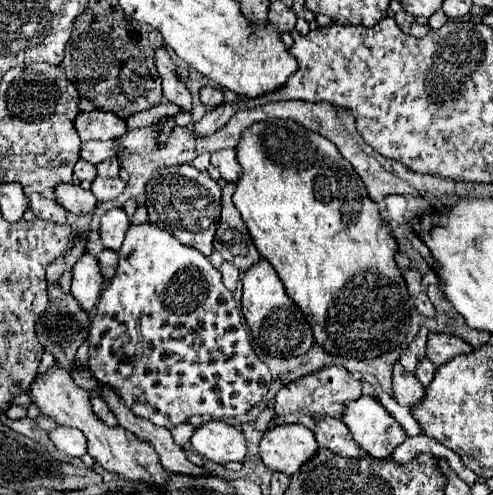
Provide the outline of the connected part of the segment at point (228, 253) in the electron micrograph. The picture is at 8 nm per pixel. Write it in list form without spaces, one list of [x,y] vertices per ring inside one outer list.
[[[226,183],[222,189],[222,215],[214,235],[214,249],[224,257],[224,261],[234,263],[240,271],[246,271],[260,259],[256,245],[232,203],[236,183]]]

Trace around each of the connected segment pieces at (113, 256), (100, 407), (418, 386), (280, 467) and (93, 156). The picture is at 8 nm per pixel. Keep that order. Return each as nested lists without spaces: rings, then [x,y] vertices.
[[[104,249],[100,255],[98,255],[98,261],[100,261],[100,269],[102,269],[102,275],[106,279],[106,283],[114,277],[116,273],[116,265],[118,265],[118,253],[116,251],[110,251],[110,249]]]
[[[92,395],[92,409],[94,409],[94,413],[96,413],[96,415],[106,423],[106,425],[112,425],[112,427],[118,425],[116,415],[108,409],[106,401],[104,401],[100,395]]]
[[[400,363],[394,365],[394,375],[392,375],[392,391],[396,395],[396,401],[400,405],[412,407],[414,403],[418,403],[422,399],[424,387],[422,383],[416,379],[414,373],[406,373],[404,367]]]
[[[280,425],[264,433],[260,441],[260,459],[270,471],[292,477],[304,463],[308,463],[318,451],[314,433],[300,425]]]
[[[88,141],[88,143],[82,143],[80,147],[80,159],[94,165],[116,155],[118,155],[118,147],[114,141]]]

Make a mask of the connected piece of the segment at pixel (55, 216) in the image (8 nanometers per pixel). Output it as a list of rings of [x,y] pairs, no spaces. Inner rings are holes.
[[[32,195],[30,197],[30,209],[34,211],[34,215],[38,219],[46,219],[46,221],[54,221],[54,223],[66,223],[66,209],[56,205],[56,201],[46,199],[42,195]]]

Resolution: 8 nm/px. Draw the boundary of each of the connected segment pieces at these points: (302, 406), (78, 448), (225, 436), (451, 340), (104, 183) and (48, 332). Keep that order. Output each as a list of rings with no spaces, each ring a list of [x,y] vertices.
[[[330,365],[322,367],[314,373],[308,373],[288,385],[284,385],[276,397],[274,397],[274,411],[276,415],[282,413],[304,413],[304,415],[330,415],[330,417],[340,417],[344,413],[344,403],[348,399],[358,399],[362,395],[362,383],[354,379],[346,367]]]
[[[58,425],[48,435],[50,435],[50,441],[56,445],[56,449],[70,457],[82,457],[86,453],[86,439],[78,429]]]
[[[210,419],[204,425],[196,427],[190,443],[194,453],[214,463],[244,461],[248,451],[242,431],[216,419]]]
[[[430,333],[426,341],[426,357],[438,367],[448,363],[452,357],[470,353],[472,347],[456,335],[446,335],[446,333]]]
[[[96,177],[92,183],[92,193],[98,201],[112,201],[124,191],[126,183],[120,177]]]
[[[58,283],[48,285],[48,307],[40,317],[40,321],[36,323],[36,335],[44,351],[48,351],[62,369],[66,371],[72,369],[76,351],[86,341],[88,329],[90,329],[90,315],[80,307],[80,303],[72,297],[72,293],[64,293]]]

